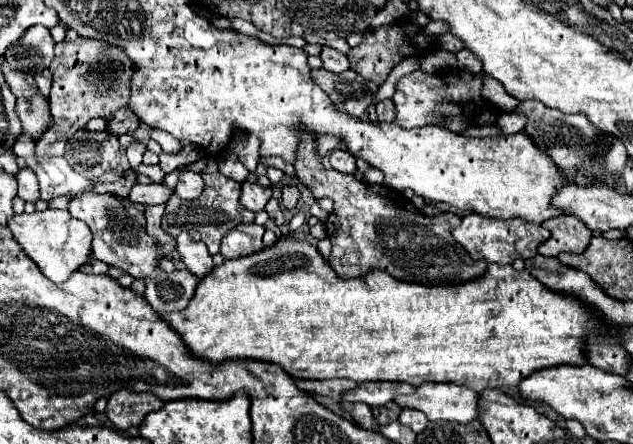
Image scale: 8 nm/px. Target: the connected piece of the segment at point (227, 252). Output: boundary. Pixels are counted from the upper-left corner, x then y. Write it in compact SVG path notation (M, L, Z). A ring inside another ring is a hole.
M257 223L239 225L225 235L221 243L221 255L225 259L247 257L247 255L253 255L253 251L261 251L275 245L277 239L279 237L271 229L261 227Z

